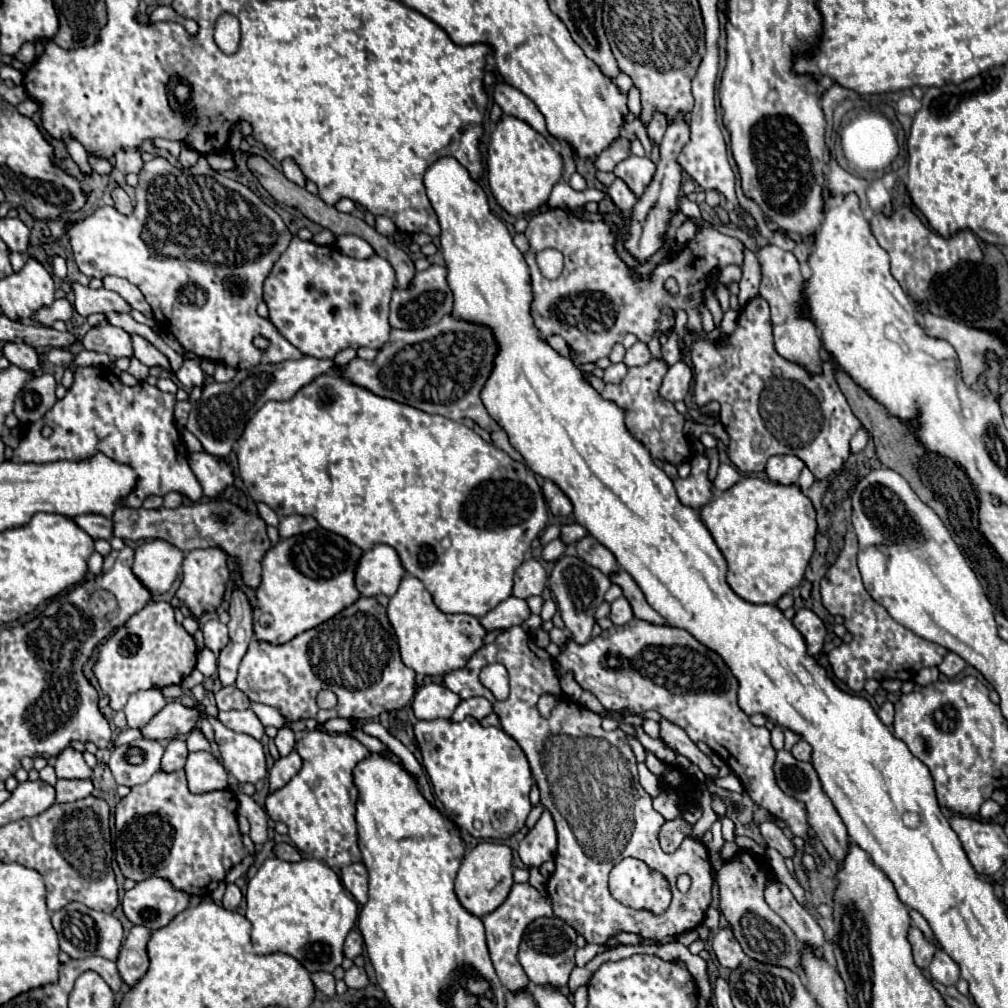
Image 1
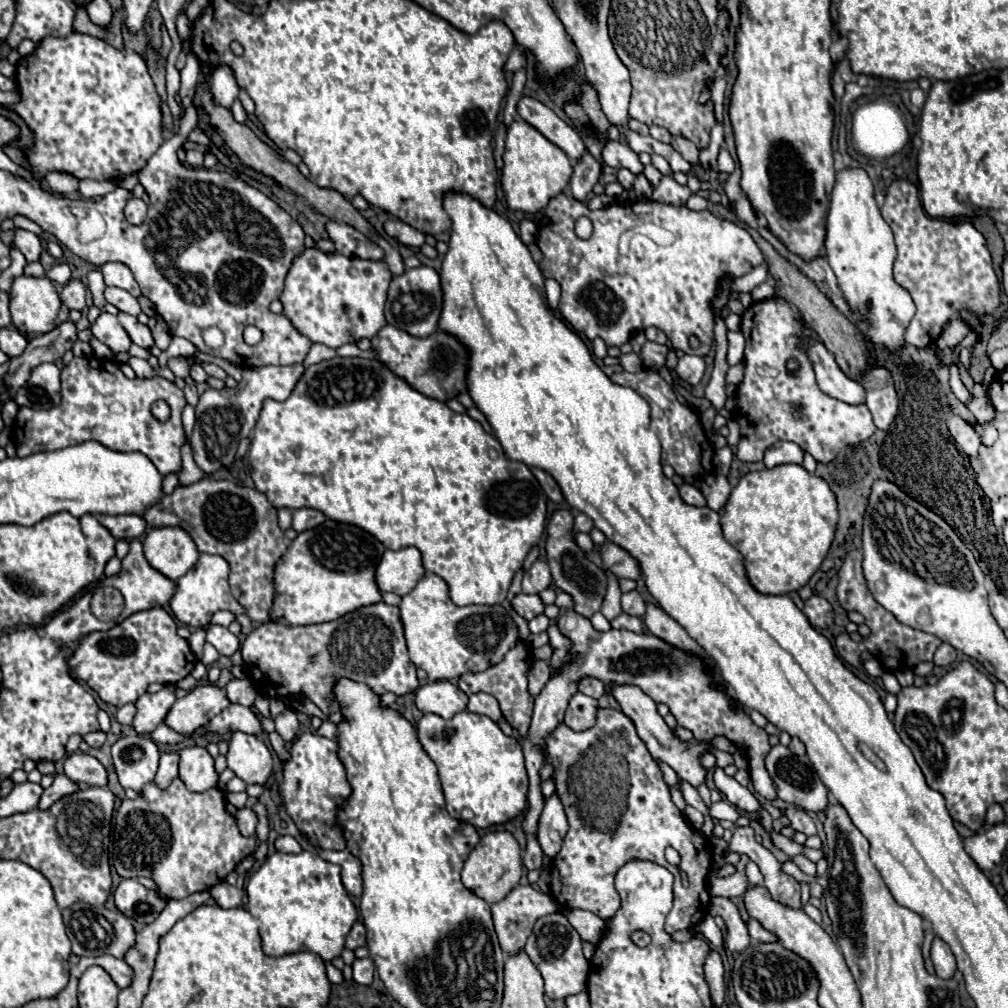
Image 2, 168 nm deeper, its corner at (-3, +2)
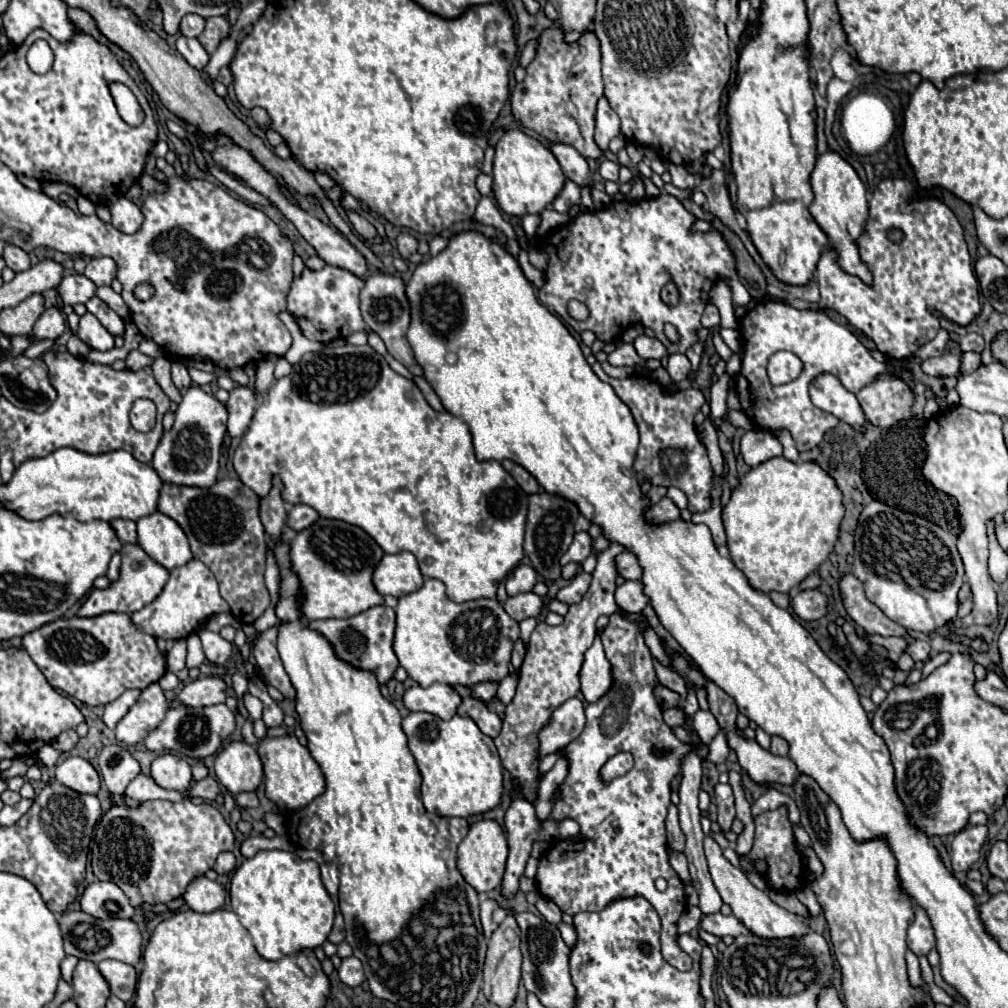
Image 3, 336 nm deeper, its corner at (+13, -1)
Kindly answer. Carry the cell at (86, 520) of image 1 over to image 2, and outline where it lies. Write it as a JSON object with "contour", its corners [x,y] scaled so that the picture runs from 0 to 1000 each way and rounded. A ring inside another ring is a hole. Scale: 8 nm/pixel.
{"contour":[[[99,511],[97,515],[103,523],[109,525],[109,529],[113,533],[125,535],[125,537],[131,537],[131,535],[139,533],[147,525],[147,519],[139,511],[115,511],[115,513]]]}

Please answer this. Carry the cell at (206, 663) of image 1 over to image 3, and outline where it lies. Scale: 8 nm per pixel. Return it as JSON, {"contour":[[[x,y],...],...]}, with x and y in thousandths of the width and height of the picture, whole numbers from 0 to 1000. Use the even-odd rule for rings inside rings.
{"contour":[[[190,629],[190,631],[185,633],[185,637],[187,637],[187,653],[185,653],[185,661],[187,661],[187,663],[194,663],[194,661],[198,661],[198,659],[204,655],[204,651],[202,651],[202,647],[200,647],[198,633],[196,633],[194,629]]]}

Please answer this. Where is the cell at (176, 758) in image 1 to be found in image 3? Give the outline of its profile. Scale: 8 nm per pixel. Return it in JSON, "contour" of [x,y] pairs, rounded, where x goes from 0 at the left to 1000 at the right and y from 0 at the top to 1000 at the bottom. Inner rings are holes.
{"contour":[[[137,768],[137,770],[129,776],[129,780],[125,782],[125,790],[133,792],[133,794],[137,794],[137,796],[147,796],[147,794],[163,794],[163,792],[167,792],[167,794],[171,796],[181,795],[183,792],[190,794],[192,798],[199,798],[202,796],[200,792],[188,790],[188,785],[167,786],[167,784],[159,782],[159,780],[153,776],[153,772],[151,772],[149,768]]]}

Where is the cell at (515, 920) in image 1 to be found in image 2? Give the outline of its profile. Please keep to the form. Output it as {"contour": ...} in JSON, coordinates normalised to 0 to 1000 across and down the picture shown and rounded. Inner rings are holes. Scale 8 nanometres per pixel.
{"contour":[[[514,878],[510,880],[498,894],[490,896],[488,898],[488,910],[490,910],[490,922],[492,922],[492,928],[494,928],[494,934],[498,938],[498,941],[508,947],[512,943],[516,943],[524,932],[524,928],[528,926],[528,920],[532,916],[532,912],[544,908],[544,906],[552,906],[554,900],[552,900],[552,894],[538,886],[538,884],[532,884],[528,878]]]}

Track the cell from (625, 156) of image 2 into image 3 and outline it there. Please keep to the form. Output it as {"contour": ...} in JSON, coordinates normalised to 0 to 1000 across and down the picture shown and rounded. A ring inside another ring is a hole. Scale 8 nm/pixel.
{"contour":[[[544,28],[534,38],[530,60],[522,67],[522,77],[512,83],[506,103],[510,115],[526,129],[548,141],[563,141],[579,157],[593,159],[599,149],[589,141],[591,99],[597,95],[599,83],[595,73],[595,44],[589,32],[583,32],[575,44],[560,44],[554,28]]]}

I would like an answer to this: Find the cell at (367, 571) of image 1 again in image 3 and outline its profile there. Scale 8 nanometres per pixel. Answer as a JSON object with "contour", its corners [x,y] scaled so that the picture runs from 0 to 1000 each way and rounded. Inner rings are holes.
{"contour":[[[397,548],[397,550],[381,550],[369,569],[371,583],[383,591],[389,589],[393,593],[411,587],[421,577],[419,567],[411,550]]]}

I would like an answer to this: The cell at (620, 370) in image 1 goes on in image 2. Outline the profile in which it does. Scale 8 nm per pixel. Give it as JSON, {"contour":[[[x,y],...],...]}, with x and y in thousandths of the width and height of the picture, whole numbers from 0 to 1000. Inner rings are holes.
{"contour":[[[631,350],[615,352],[615,362],[617,362],[621,368],[631,370],[633,366],[637,366],[637,356],[635,356],[635,352],[631,352]]]}

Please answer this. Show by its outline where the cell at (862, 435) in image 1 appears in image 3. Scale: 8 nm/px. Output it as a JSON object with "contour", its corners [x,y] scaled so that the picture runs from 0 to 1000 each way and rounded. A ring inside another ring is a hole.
{"contour":[[[869,377],[849,391],[865,423],[885,423],[903,413],[907,391],[895,377]]]}

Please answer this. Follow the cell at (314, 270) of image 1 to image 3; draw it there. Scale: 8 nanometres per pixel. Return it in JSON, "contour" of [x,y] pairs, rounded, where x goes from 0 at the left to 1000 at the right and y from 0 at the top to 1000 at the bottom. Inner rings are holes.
{"contour":[[[321,264],[319,268],[302,266],[298,274],[292,274],[284,300],[286,310],[292,313],[298,329],[312,339],[327,339],[329,335],[345,335],[351,329],[363,327],[363,319],[357,312],[357,288],[361,286],[361,278],[353,272],[333,266]]]}

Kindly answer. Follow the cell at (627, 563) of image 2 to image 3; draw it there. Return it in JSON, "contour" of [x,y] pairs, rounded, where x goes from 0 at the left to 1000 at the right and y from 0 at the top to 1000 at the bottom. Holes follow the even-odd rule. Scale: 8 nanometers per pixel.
{"contour":[[[617,548],[611,552],[611,565],[619,575],[635,575],[637,571],[637,563],[631,552],[627,552],[625,548]]]}

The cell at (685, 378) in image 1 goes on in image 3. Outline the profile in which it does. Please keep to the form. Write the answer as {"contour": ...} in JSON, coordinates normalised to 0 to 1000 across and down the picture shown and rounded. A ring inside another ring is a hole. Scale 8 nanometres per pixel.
{"contour":[[[669,351],[669,353],[663,355],[661,367],[663,367],[667,379],[673,381],[673,379],[681,377],[681,373],[683,373],[683,369],[685,369],[685,359],[683,359],[683,355],[681,355],[679,351]]]}

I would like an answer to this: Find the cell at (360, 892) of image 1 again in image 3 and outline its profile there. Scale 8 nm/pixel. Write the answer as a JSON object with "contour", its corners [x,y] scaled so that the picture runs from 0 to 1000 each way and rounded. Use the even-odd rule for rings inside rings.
{"contour":[[[319,855],[317,865],[319,865],[319,875],[321,875],[325,887],[333,889],[335,887],[335,859],[333,859],[333,855]]]}

